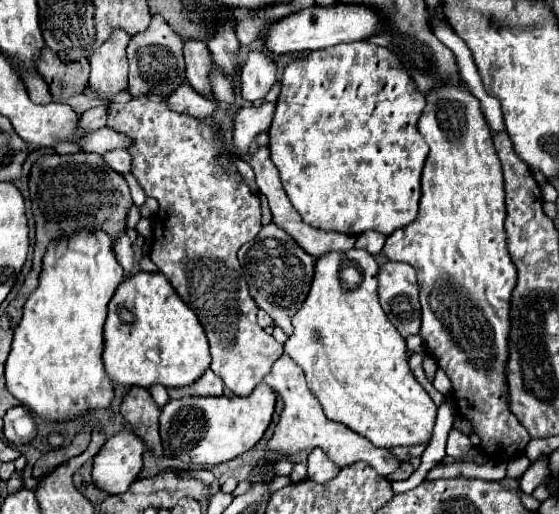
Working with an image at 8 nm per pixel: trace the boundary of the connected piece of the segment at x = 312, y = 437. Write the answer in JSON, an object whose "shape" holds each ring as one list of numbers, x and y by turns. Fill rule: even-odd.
{"shape":[[284,353,274,363,272,371,264,377,264,383,268,383,284,401,284,411,280,415,278,427,276,427,272,439,268,441,270,451,278,451,278,453,290,455,290,453,296,453,296,451,304,451,304,449,310,451,314,447,322,447,338,467,348,467,352,463,366,461,380,475,390,475,402,463,400,459,394,459,394,455,390,455,390,449,374,447,368,439,364,439,358,433,350,431,346,425,326,419,324,411,322,411,322,405,318,403,318,399,310,393,310,389,306,385,304,371,294,363,294,359,290,359,290,355]]}

